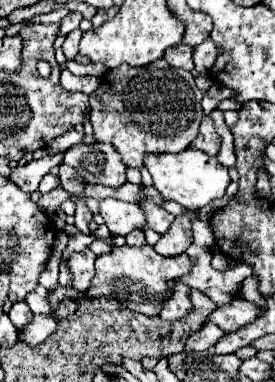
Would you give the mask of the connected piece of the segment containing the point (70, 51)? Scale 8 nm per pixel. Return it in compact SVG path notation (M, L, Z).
M74 29L74 31L66 37L66 41L64 41L64 45L62 45L62 51L64 51L66 59L74 59L74 57L78 55L80 37L82 37L82 31L80 31L80 29Z

